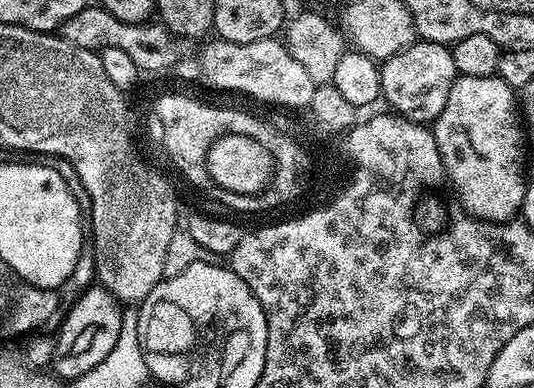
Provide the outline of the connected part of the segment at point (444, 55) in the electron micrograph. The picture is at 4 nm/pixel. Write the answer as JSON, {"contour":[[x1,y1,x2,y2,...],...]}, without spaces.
{"contour":[[419,39,383,62,380,74,382,97,385,102,388,100,387,108,395,116,421,123,434,123,438,115,442,115,446,99,450,99,450,87,458,76,449,46]]}

